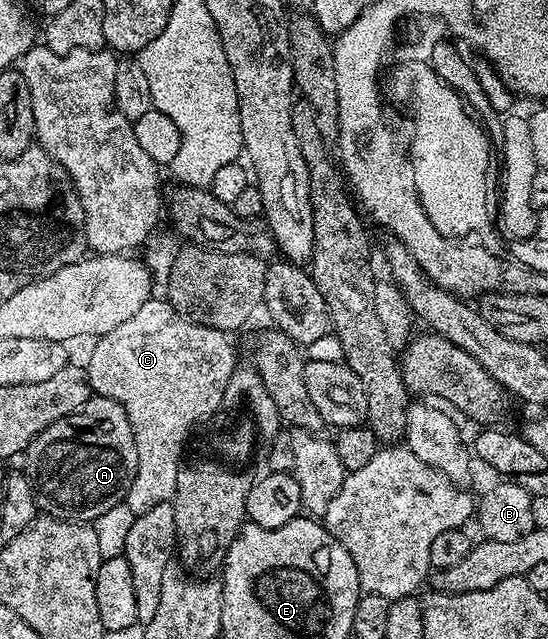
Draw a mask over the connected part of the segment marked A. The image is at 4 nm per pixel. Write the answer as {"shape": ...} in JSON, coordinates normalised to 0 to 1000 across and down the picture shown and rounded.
{"shape":[[[166,618],[151,638],[95,660],[95,667],[78,673],[47,701],[46,720],[44,737],[69,793],[82,806],[97,808],[100,814],[172,817],[192,800],[228,784],[241,748],[248,748],[248,692],[234,648],[226,648],[226,635],[204,629],[204,623]]]}

